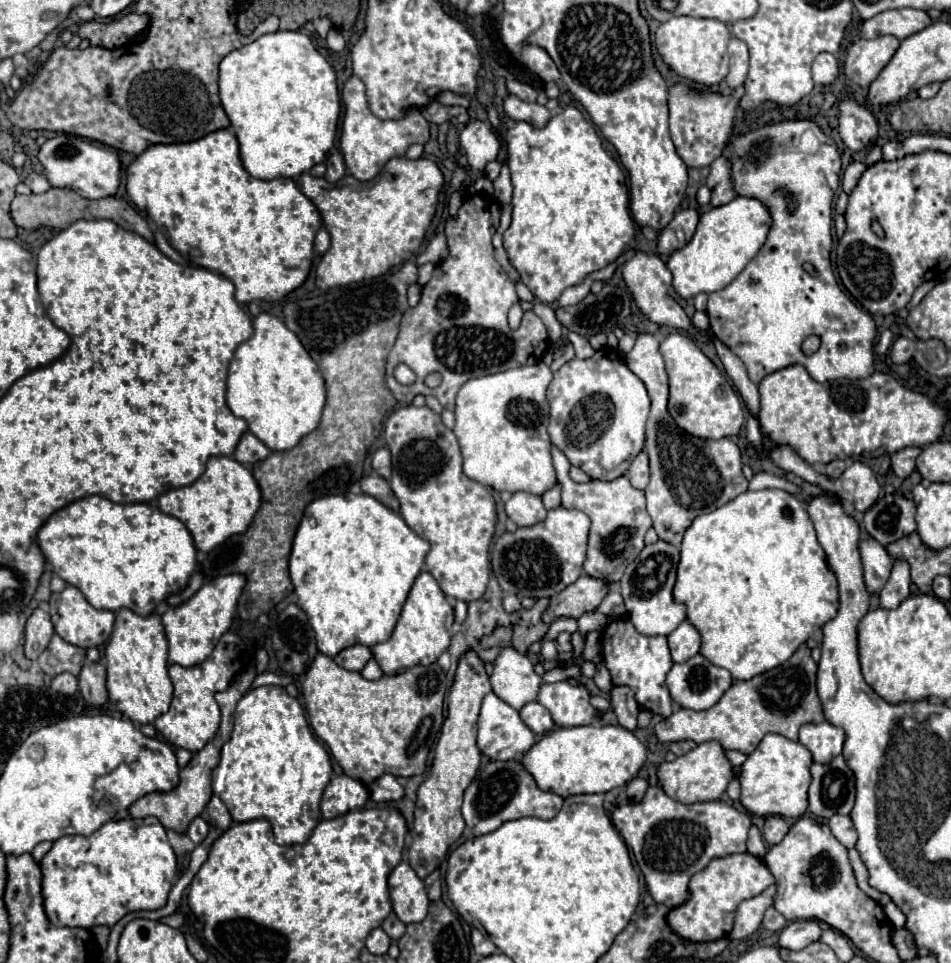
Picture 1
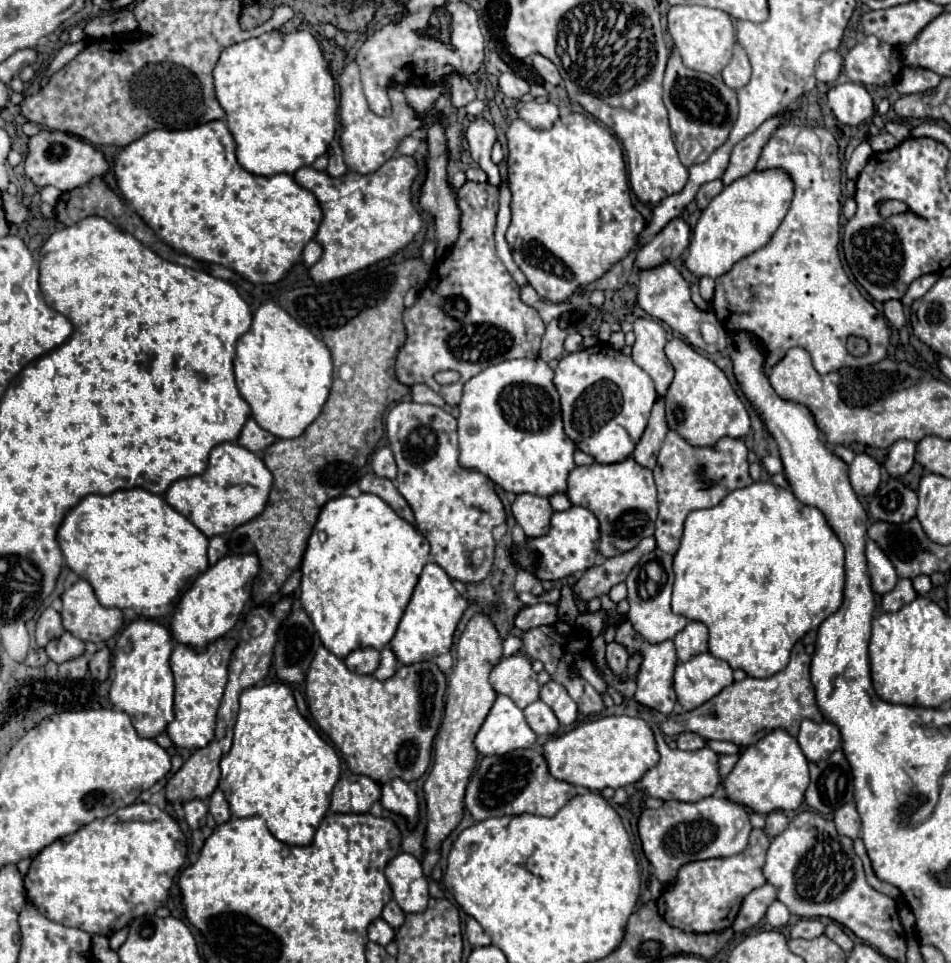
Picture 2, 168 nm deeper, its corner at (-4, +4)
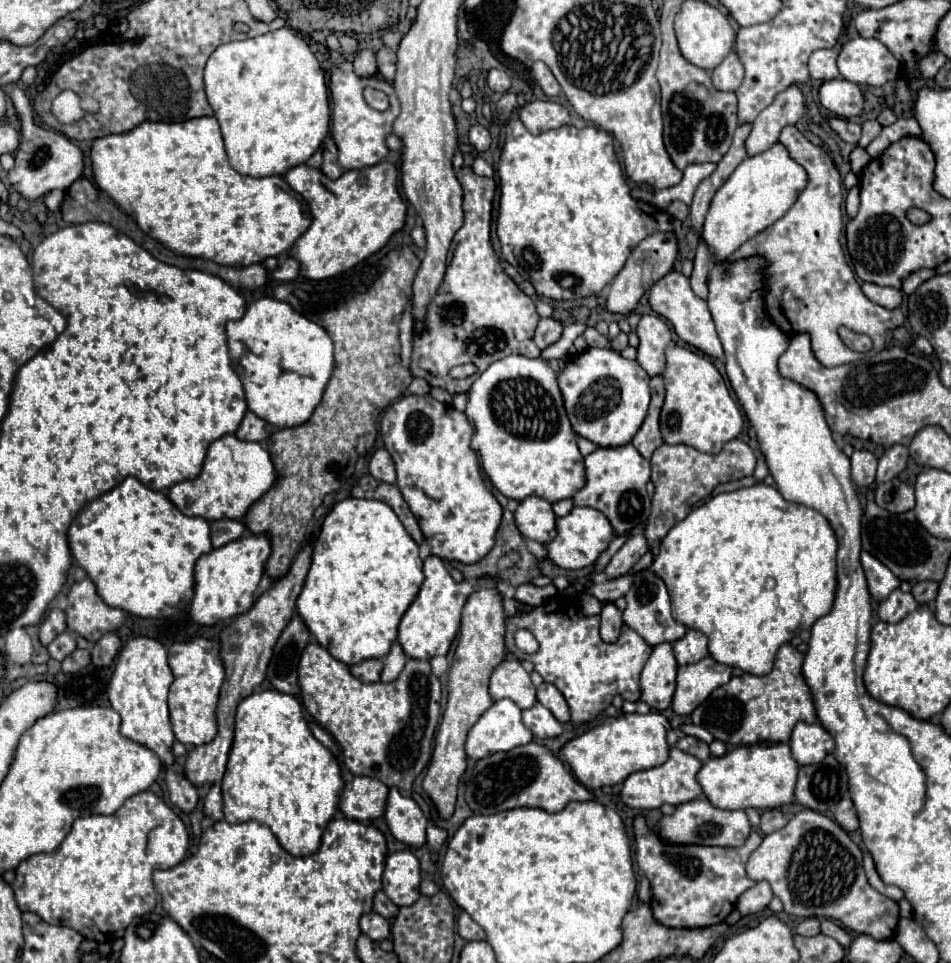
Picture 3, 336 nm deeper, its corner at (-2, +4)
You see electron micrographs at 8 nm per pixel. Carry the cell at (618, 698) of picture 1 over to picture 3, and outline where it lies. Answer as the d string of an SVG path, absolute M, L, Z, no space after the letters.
M606 604L600 612L602 618L602 626L600 626L600 636L604 642L612 644L618 640L620 636L620 628L622 628L622 612L614 606L614 604Z

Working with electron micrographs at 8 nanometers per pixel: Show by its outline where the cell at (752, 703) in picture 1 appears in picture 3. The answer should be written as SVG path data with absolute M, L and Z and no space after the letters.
M784 644L776 654L774 670L770 674L734 676L726 686L714 690L708 700L690 714L692 724L706 728L716 740L732 746L788 743L796 722L816 722L812 694L802 676L802 660L804 656L792 644Z

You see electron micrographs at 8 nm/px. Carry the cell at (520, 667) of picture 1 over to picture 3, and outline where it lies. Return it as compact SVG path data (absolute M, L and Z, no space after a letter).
M504 660L496 666L490 676L490 696L492 700L510 698L522 710L536 704L536 688L520 660Z

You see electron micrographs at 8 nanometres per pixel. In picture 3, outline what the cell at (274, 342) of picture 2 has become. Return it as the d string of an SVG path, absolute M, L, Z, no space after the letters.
M260 298L240 320L226 324L230 360L244 384L248 410L276 428L304 424L320 404L334 368L334 344L326 330L302 318L286 302Z

